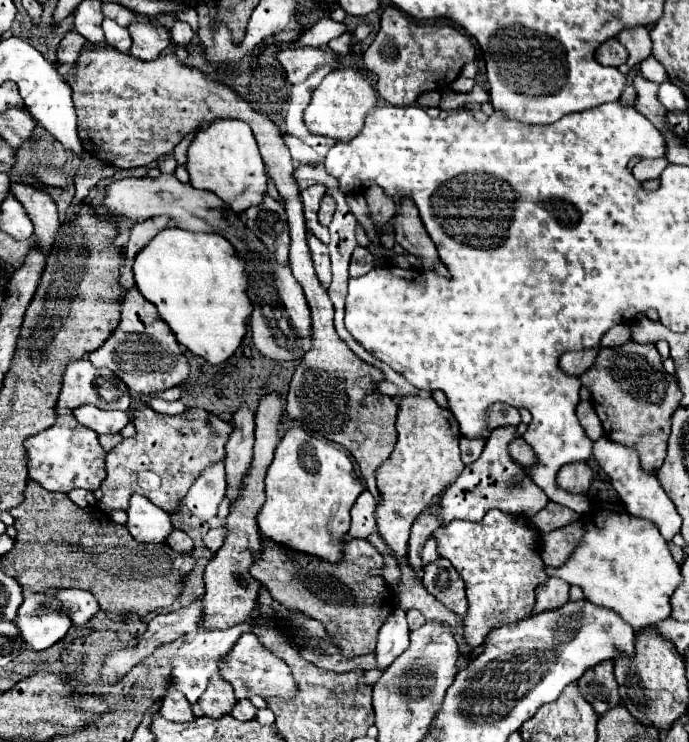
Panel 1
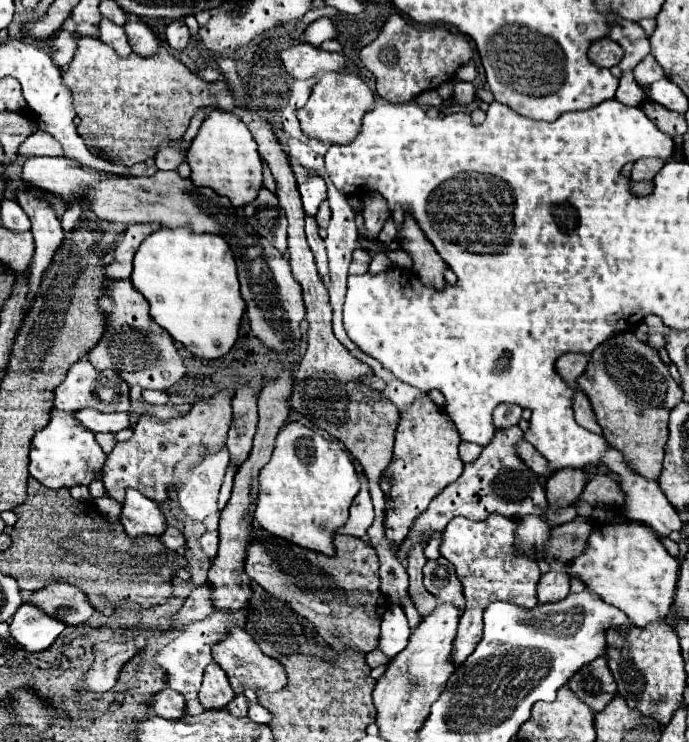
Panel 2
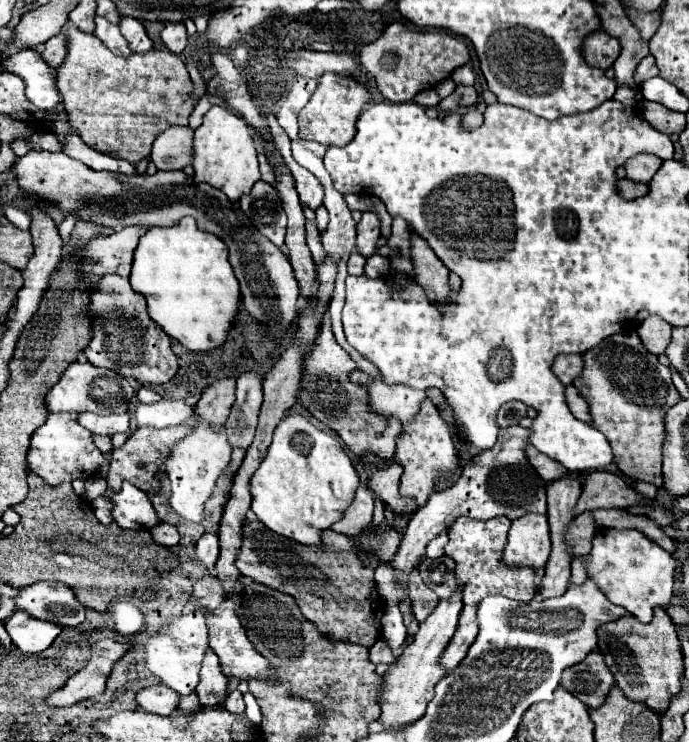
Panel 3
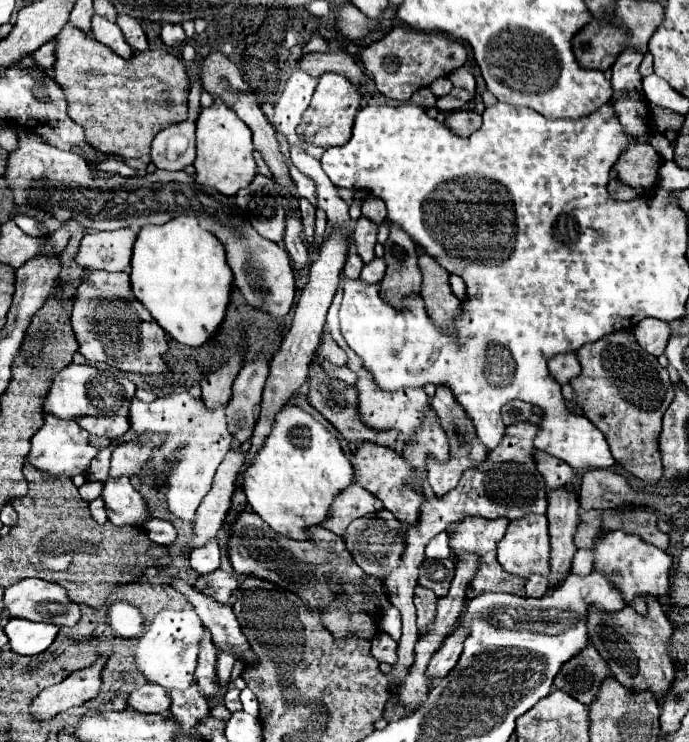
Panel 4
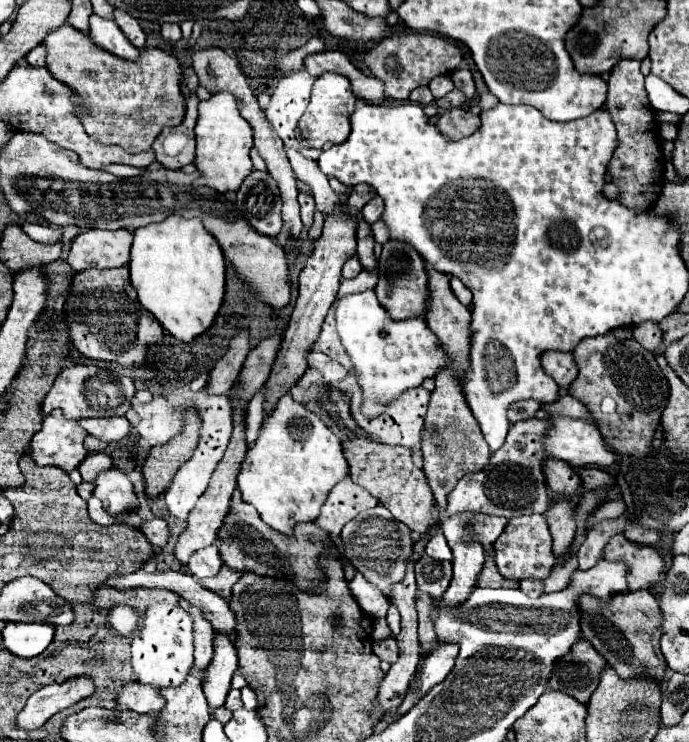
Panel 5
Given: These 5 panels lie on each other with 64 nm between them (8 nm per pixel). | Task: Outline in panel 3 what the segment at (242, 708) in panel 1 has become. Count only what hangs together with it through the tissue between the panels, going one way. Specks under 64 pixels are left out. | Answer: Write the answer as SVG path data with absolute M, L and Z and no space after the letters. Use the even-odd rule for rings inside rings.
M232 690L228 700L224 702L224 708L232 714L244 714L244 698L242 698L242 692L240 690Z

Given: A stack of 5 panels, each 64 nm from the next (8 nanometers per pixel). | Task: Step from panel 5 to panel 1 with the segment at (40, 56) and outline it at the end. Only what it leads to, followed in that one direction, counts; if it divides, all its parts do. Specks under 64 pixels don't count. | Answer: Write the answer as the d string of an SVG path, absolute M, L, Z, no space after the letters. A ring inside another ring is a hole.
M68 32L66 38L64 38L64 40L60 42L60 46L58 46L58 62L72 66L72 64L78 60L78 54L80 54L80 50L84 48L86 42L88 42L88 40L82 38L78 32Z

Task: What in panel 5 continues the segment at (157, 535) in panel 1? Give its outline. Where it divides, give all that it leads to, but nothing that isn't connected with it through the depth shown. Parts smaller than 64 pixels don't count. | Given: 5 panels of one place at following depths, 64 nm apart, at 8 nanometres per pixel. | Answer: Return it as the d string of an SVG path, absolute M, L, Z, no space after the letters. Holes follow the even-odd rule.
M110 468L102 474L98 474L94 484L96 484L94 496L98 500L102 500L104 510L110 512L112 516L124 516L124 514L138 510L140 502L134 494L134 488L132 488L128 476L122 470Z

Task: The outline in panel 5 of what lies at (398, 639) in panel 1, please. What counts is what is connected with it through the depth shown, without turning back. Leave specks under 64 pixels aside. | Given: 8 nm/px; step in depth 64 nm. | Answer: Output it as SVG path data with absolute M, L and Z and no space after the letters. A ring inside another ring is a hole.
M390 604L386 620L388 620L388 626L392 630L392 636L398 636L398 632L400 632L400 614L394 604Z

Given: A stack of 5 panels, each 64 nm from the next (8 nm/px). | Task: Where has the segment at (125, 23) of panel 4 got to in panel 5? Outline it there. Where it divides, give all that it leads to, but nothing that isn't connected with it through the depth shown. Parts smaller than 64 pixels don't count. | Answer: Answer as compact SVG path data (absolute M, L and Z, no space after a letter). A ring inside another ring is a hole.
M116 10L116 12L114 12L114 22L118 24L118 28L126 34L126 38L128 38L138 50L144 48L146 36L144 36L144 32L142 32L142 28L140 28L140 24L138 24L136 18L128 16L124 10Z

